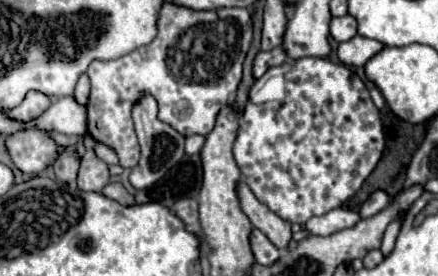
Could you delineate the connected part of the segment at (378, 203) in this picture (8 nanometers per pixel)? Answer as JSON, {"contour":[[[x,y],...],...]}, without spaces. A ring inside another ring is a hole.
{"contour":[[[375,191],[363,205],[361,205],[361,209],[359,209],[359,215],[361,215],[361,219],[367,219],[367,217],[373,217],[373,215],[377,215],[381,209],[385,209],[387,205],[389,205],[389,195],[385,193],[385,191]]]}

